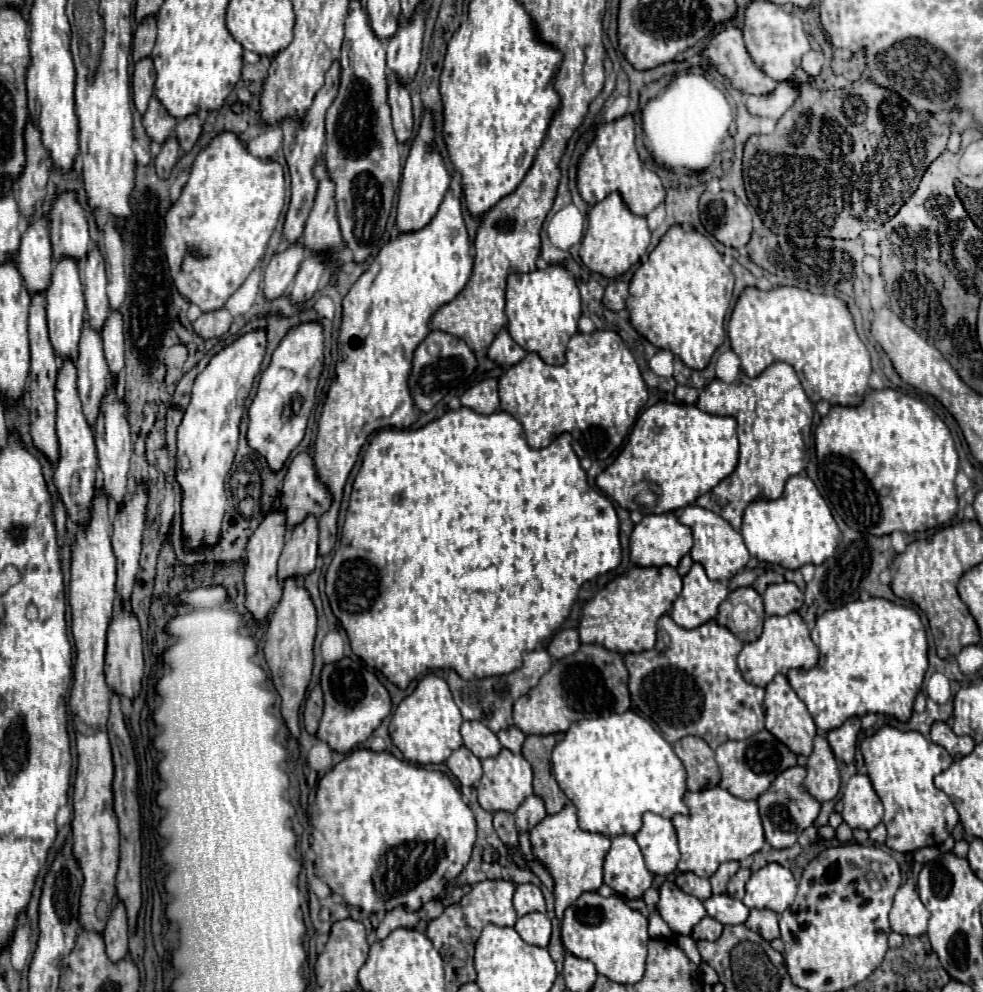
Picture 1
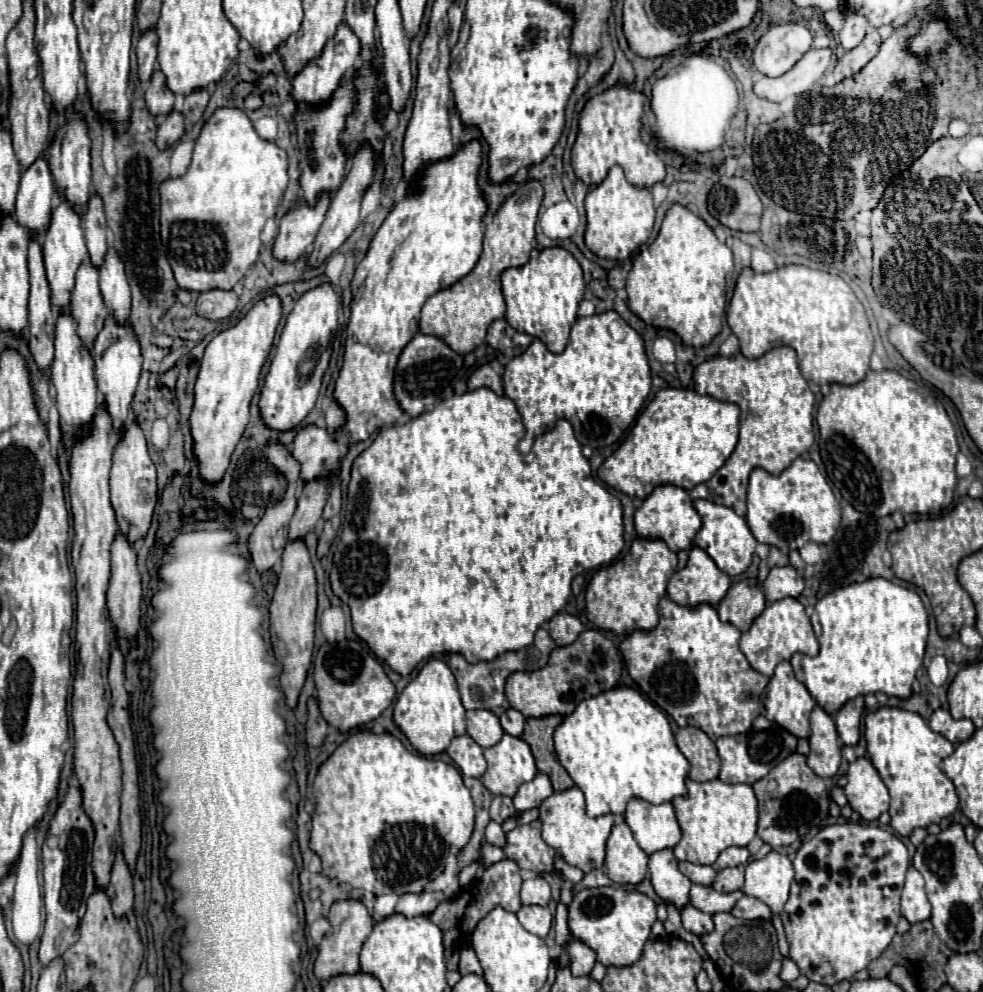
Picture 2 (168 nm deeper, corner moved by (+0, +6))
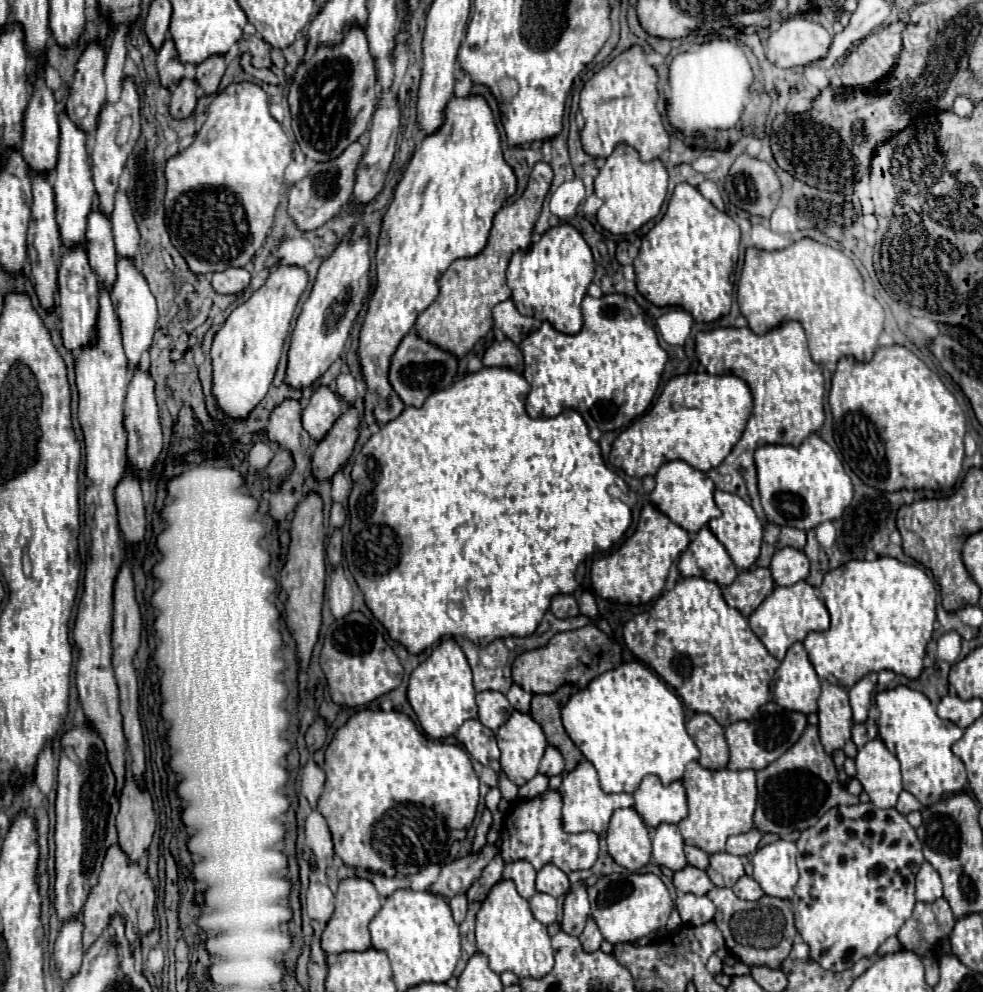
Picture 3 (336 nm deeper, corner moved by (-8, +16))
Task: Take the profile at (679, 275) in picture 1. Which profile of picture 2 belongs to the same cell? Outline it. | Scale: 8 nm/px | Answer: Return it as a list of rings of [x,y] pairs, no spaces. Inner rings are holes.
[[[674,204],[672,208],[668,208],[664,216],[656,240],[634,256],[632,270],[628,272],[628,280],[626,280],[628,306],[646,324],[674,330],[684,344],[698,348],[706,346],[720,332],[724,308],[726,308],[726,296],[724,296],[726,274],[730,274],[732,268],[734,268],[732,250],[714,236],[712,228],[700,216],[696,216],[682,204]]]

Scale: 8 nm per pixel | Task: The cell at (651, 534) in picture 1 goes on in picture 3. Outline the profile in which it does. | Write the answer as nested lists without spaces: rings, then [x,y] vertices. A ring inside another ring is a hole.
[[[682,460],[666,462],[654,478],[656,478],[656,488],[650,492],[650,498],[648,498],[650,504],[656,506],[662,514],[666,514],[674,524],[678,524],[686,532],[694,534],[702,526],[706,526],[712,518],[722,514],[712,498],[714,482],[708,478],[708,474],[694,470],[686,462],[682,462]]]

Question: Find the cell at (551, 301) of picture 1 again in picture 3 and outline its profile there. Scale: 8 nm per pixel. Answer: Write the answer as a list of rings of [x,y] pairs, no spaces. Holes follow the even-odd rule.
[[[562,224],[550,228],[538,244],[528,250],[520,250],[508,264],[508,286],[512,290],[512,302],[524,316],[550,322],[562,334],[578,334],[582,328],[580,302],[594,278],[594,258],[576,228]]]

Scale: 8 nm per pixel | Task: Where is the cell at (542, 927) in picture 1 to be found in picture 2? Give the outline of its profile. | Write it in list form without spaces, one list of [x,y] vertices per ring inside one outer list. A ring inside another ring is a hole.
[[[522,906],[522,908],[516,912],[516,916],[518,916],[520,924],[522,924],[528,932],[532,932],[532,934],[536,934],[536,936],[540,936],[540,938],[544,938],[544,936],[550,932],[552,914],[550,914],[550,910],[544,908],[544,906]]]

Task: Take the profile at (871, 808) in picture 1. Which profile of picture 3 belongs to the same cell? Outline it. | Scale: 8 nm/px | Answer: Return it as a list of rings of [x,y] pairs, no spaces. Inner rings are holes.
[[[880,738],[870,740],[856,756],[856,778],[876,808],[894,808],[902,792],[900,764]]]

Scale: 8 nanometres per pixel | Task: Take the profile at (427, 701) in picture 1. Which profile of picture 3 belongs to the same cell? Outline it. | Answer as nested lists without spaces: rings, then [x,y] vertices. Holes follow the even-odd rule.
[[[442,640],[426,662],[422,662],[408,680],[408,702],[412,710],[418,716],[418,722],[422,730],[430,738],[448,738],[456,734],[456,730],[462,726],[462,722],[476,718],[478,708],[474,702],[474,686],[472,686],[472,672],[466,662],[466,656],[462,648],[452,640]]]

